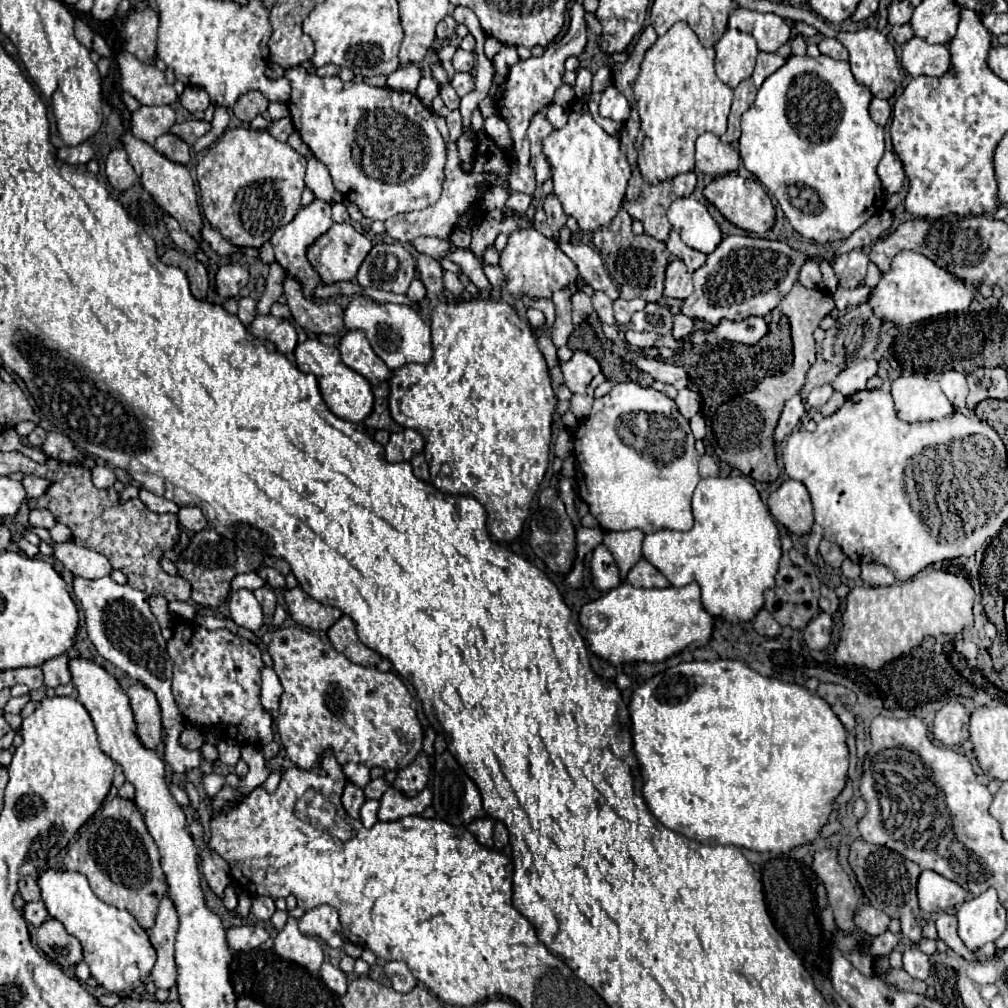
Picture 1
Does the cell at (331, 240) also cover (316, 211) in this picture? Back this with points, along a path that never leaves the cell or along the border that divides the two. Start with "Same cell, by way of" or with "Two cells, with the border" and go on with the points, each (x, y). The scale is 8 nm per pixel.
Two cells, with the border (321, 283), (320, 276), (317, 274), (317, 271), (314, 271), (312, 264), (308, 261), (306, 251), (335, 222)

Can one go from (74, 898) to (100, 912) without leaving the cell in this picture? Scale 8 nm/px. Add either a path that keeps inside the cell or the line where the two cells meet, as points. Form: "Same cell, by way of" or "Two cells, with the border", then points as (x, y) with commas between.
Same cell, by way of (102, 909)

